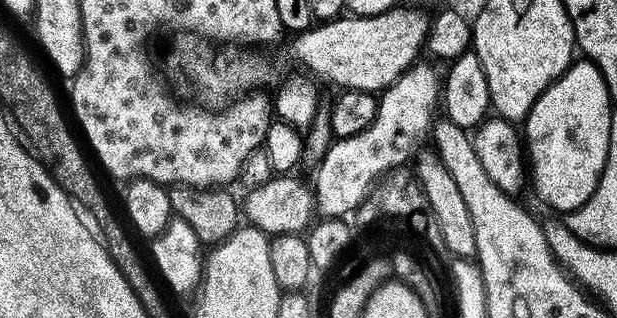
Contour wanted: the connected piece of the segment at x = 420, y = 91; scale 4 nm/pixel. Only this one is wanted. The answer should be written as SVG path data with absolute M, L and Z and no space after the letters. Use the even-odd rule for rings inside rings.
M416 62L404 72L403 76L395 84L390 84L387 91L378 97L379 111L375 114L375 120L365 130L361 130L352 136L344 136L336 139L324 154L323 160L314 169L316 209L327 218L343 218L346 212L354 213L366 198L367 193L380 180L380 177L394 171L395 168L402 168L412 159L413 153L422 145L422 140L428 139L433 128L433 121L436 119L437 105L441 100L441 76L435 73L436 65Z

